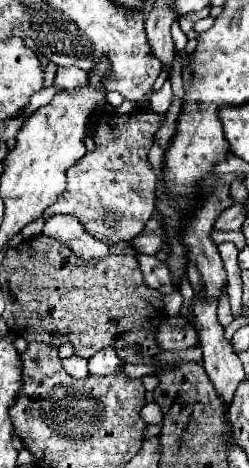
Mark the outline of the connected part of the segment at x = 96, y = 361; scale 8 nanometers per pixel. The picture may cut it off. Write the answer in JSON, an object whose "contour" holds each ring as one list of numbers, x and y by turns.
{"contour":[[106,347,88,359,88,369,92,375,112,375,120,367,122,367,122,361,118,359,118,355,112,347]]}

